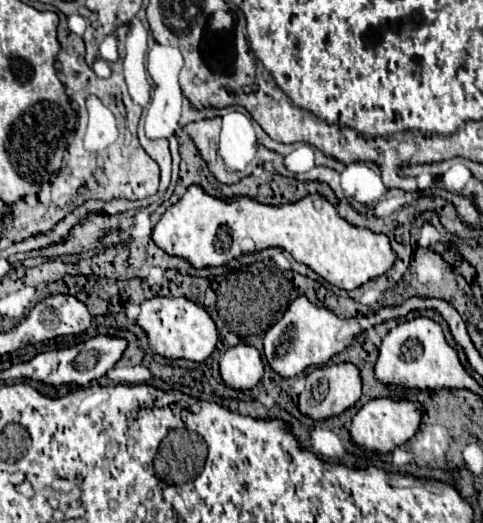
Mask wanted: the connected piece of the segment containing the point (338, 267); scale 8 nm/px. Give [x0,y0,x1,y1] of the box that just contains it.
[153,185,395,291]

